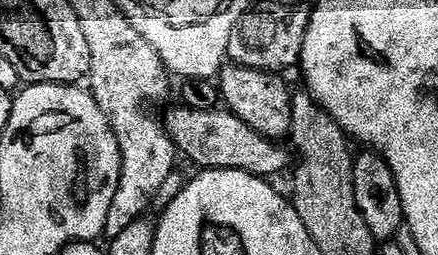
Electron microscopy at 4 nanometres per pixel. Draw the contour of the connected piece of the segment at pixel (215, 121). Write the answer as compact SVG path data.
M183 104L177 106L177 110L163 115L162 121L177 151L183 157L185 154L196 168L244 170L265 180L271 179L273 177L271 174L280 174L287 168L289 150L287 145L284 147L279 141L254 132L250 124L238 120L238 116L234 116L227 109L217 108L210 112L198 112Z

